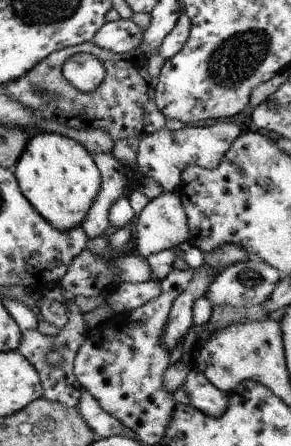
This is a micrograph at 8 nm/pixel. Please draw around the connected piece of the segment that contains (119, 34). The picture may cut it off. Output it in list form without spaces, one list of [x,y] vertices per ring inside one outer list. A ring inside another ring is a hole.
[[[119,19],[118,21],[105,22],[103,27],[95,33],[92,42],[111,53],[127,53],[138,48],[143,31],[133,20]]]

